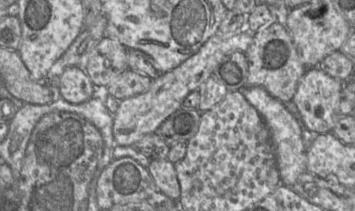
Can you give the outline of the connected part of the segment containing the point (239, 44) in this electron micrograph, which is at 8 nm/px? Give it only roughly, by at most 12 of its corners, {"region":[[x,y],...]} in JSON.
{"region":[[217,32],[193,56],[120,100],[116,145],[154,133],[251,32]]}

